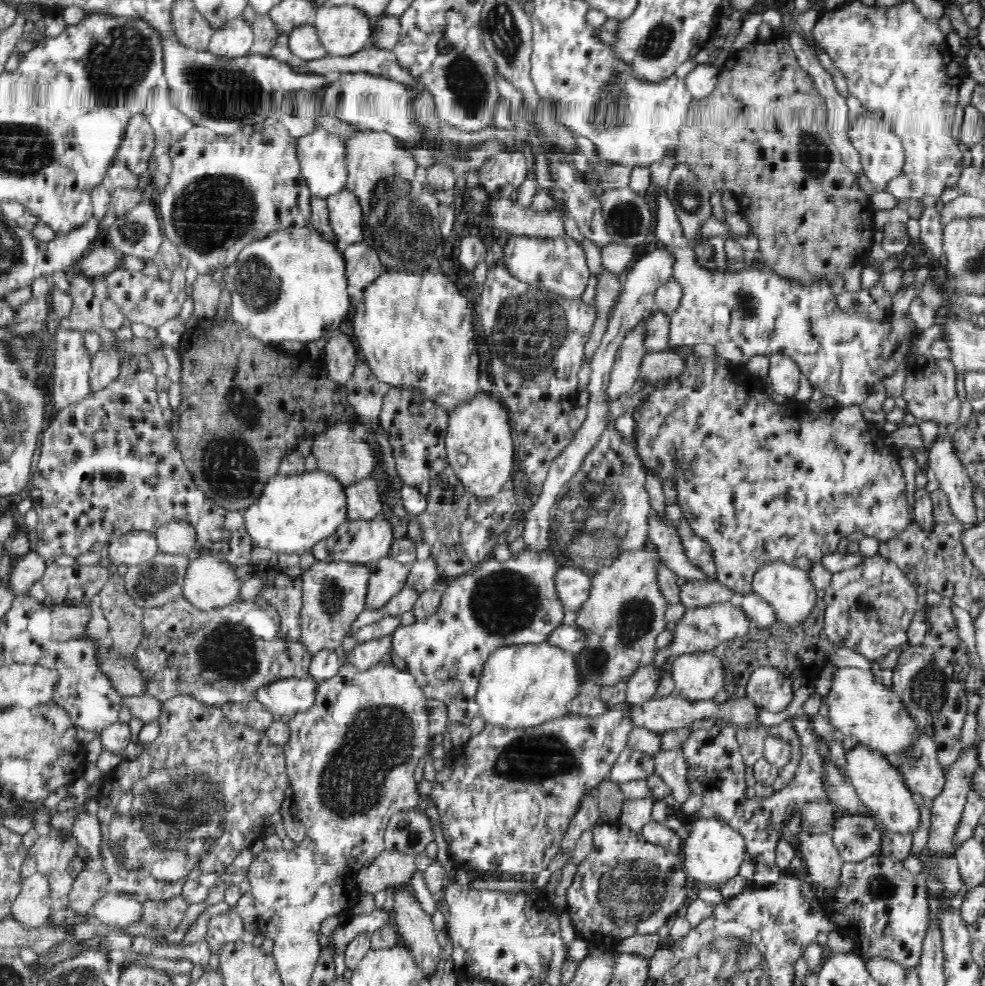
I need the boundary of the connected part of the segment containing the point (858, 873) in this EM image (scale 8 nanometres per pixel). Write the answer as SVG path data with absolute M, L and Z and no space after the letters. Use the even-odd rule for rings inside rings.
M877 853L864 860L842 862L835 885L820 889L822 896L818 900L819 908L829 916L838 932L853 940L856 945L855 951L864 960L882 959L896 962L906 969L918 969L932 914L924 872L910 872L899 860Z

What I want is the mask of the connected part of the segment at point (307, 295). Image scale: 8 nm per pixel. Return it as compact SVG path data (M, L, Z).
M290 227L271 232L262 240L254 240L240 250L238 259L226 270L225 287L232 300L229 310L231 321L262 342L296 340L307 343L331 334L338 330L350 310L344 267L343 254L337 245L324 239L312 227Z

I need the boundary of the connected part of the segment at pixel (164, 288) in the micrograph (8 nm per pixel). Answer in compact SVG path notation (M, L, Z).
M120 268L108 272L102 276L103 282L106 283L106 296L110 298L118 310L124 314L130 322L139 322L146 324L154 329L160 328L162 324L168 322L170 318L178 316L184 300L187 298L187 288L172 286L172 282L164 281L160 278L151 278L142 274L140 270L130 270L129 268Z

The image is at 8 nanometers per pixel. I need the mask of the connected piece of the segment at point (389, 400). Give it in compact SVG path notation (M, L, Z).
M390 386L386 396L383 397L379 422L394 450L396 472L398 472L398 476L404 485L418 488L424 480L429 479L432 464L437 459L447 458L445 436L448 426L448 410L436 401L430 400L420 390L404 386Z

